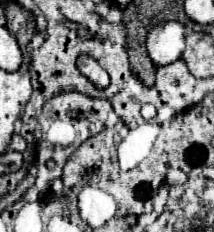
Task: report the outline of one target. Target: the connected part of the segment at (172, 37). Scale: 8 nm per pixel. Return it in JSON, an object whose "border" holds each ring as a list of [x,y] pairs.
{"border":[[[166,21],[162,25],[156,25],[154,29],[150,29],[146,39],[148,55],[156,65],[174,63],[176,59],[180,59],[186,47],[184,43],[186,35],[188,35],[188,27],[182,25],[180,21]]]}

